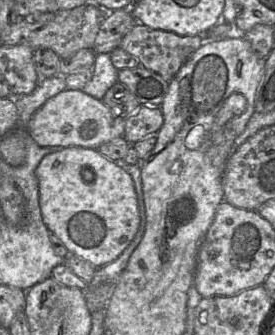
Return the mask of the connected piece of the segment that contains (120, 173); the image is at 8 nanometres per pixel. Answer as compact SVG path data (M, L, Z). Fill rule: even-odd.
M72 146L61 148L46 155L36 169L36 177L39 184L39 206L44 224L50 233L56 235L66 246L68 251L90 262L94 267L102 267L119 257L125 248L131 243L140 226L140 213L137 193L132 177L115 161L108 159L98 149Z

